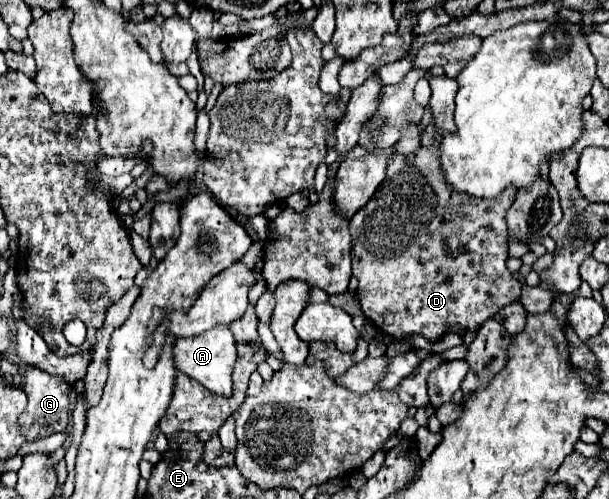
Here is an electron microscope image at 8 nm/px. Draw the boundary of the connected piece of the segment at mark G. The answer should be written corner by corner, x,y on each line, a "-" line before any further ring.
26,368
24,372
24,392
28,394
28,406
20,416
22,432
28,440
50,436
54,432
64,432
70,424
70,392
72,384
66,384
60,376
50,376
38,368

